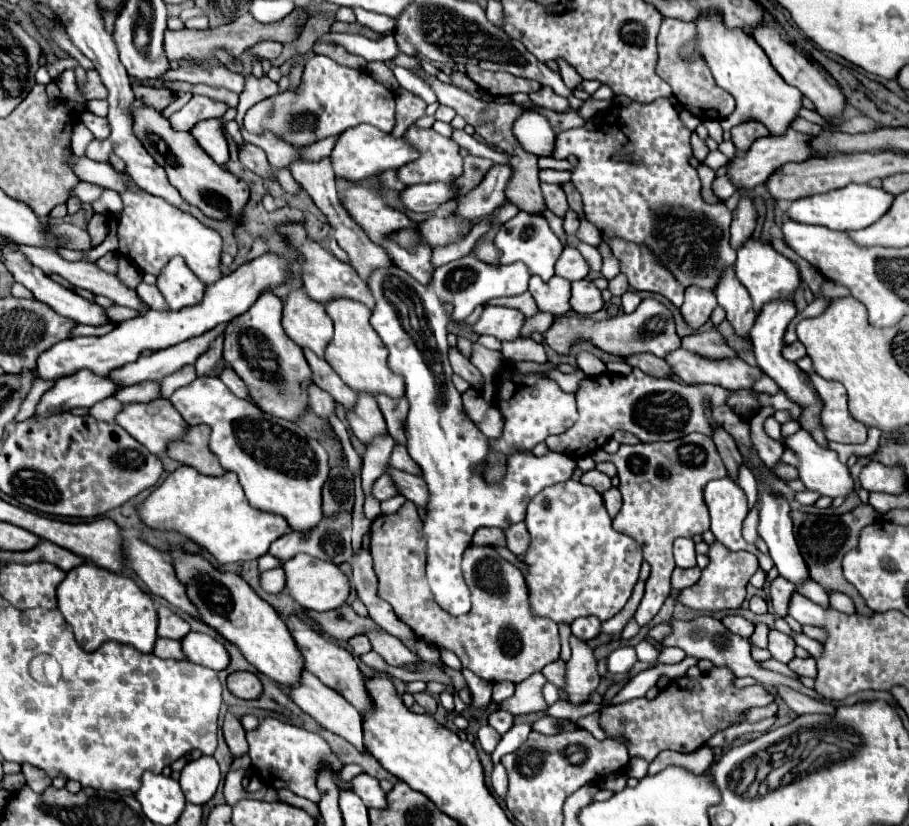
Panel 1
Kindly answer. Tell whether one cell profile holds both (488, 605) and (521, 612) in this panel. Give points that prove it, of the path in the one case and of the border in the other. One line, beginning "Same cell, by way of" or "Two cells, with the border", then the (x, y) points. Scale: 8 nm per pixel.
Same cell, by way of (504, 611)

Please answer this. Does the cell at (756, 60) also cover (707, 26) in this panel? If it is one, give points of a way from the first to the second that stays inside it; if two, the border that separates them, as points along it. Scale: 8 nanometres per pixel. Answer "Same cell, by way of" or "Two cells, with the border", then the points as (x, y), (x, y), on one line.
Same cell, by way of (726, 51)

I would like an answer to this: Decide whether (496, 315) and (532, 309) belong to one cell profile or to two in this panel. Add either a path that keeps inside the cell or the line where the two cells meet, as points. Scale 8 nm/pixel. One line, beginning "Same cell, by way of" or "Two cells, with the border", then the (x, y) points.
Two cells, with the border (487, 305), (500, 305), (507, 306), (510, 308), (517, 308), (518, 310), (521, 310), (524, 313), (525, 318)

